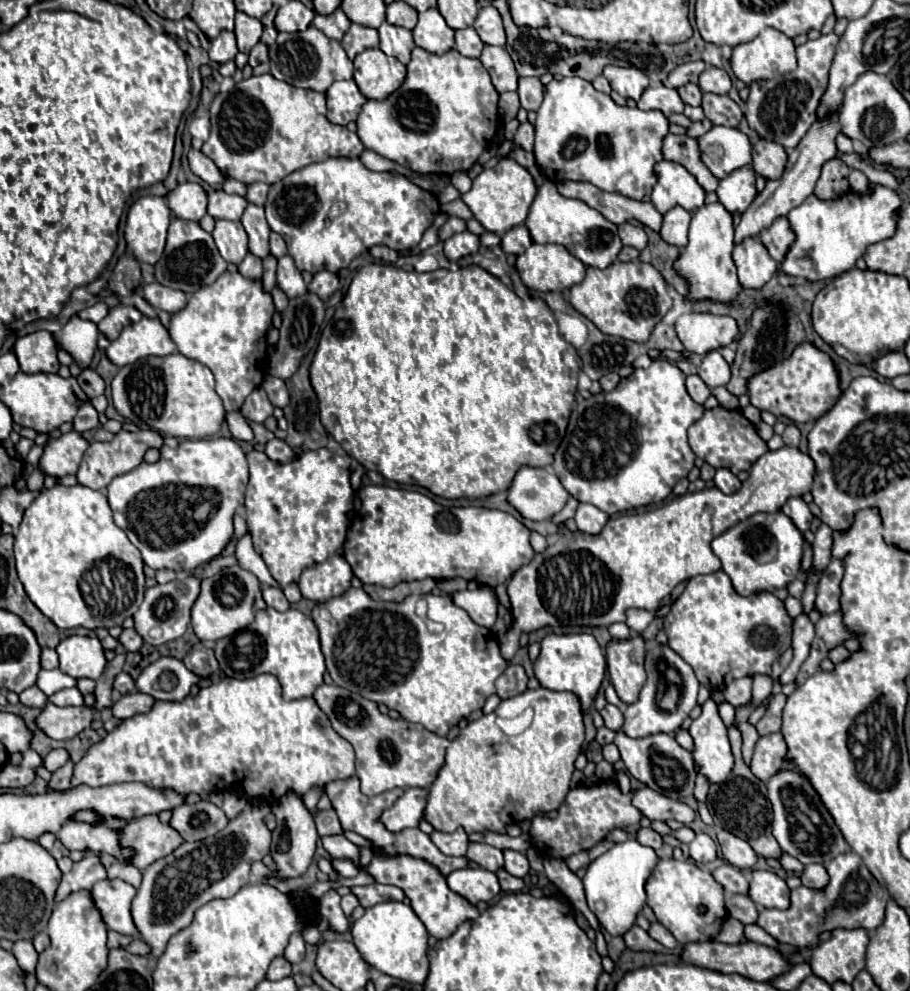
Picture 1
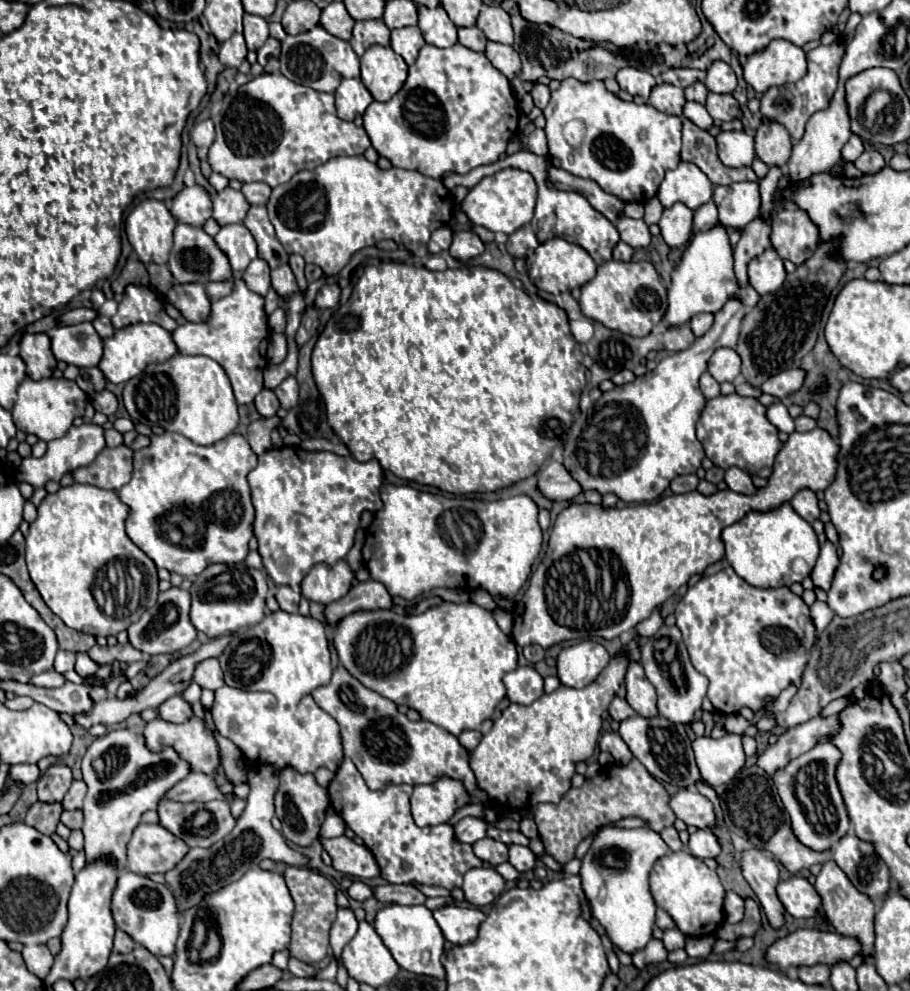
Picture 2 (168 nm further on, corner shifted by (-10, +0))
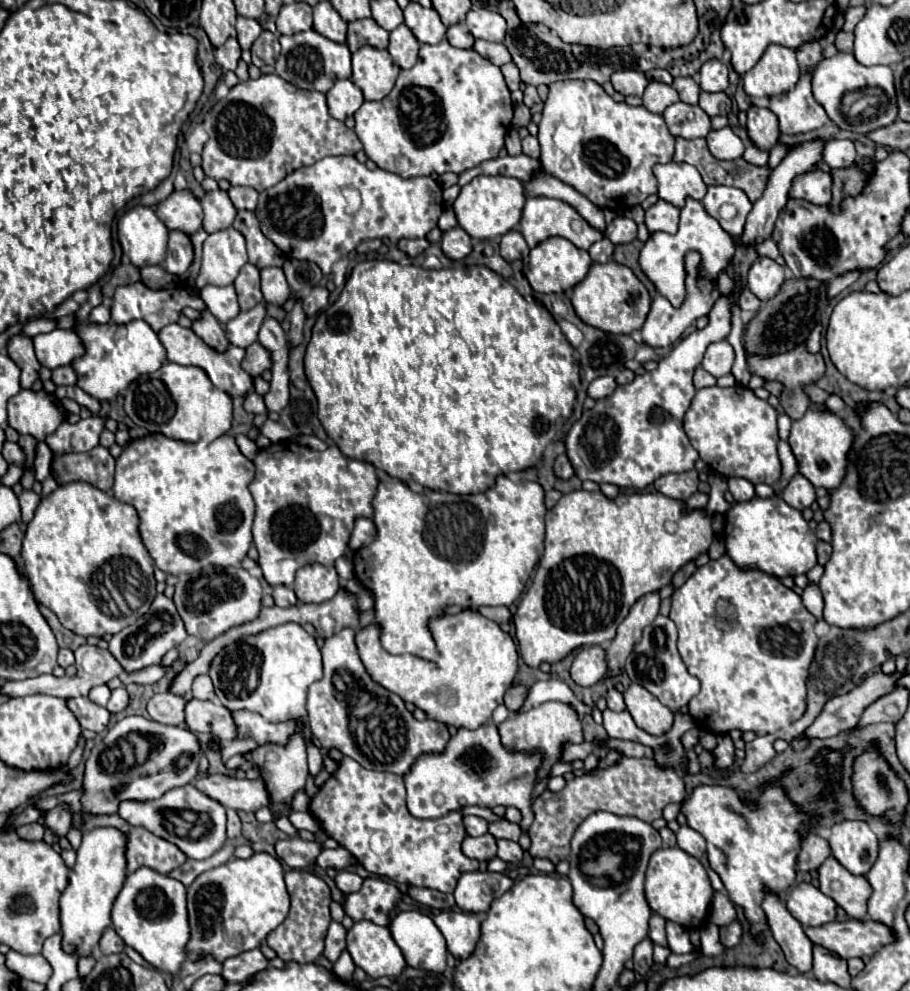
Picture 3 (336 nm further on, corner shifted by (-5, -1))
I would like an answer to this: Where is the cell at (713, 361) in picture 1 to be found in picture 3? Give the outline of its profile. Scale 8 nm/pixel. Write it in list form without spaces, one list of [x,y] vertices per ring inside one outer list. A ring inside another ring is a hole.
[[[717,341],[707,347],[701,367],[705,371],[709,371],[713,377],[723,377],[723,375],[731,373],[733,359],[735,359],[733,347],[727,341]]]

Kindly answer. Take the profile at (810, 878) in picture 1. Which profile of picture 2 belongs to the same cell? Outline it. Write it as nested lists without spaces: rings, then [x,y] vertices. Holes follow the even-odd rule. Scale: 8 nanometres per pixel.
[[[830,860],[822,866],[820,874],[816,876],[814,886],[824,900],[824,912],[828,916],[828,920],[834,924],[834,928],[844,936],[856,936],[862,942],[862,952],[870,954],[870,950],[874,946],[872,926],[874,926],[874,914],[876,914],[876,904],[872,902],[872,898],[868,898],[866,894],[860,894],[860,890],[856,890],[856,886],[852,886],[848,876],[840,870],[840,866],[836,866],[834,860]]]

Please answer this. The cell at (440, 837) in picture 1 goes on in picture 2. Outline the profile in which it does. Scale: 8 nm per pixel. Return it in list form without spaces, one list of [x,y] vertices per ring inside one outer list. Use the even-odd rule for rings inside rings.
[[[466,816],[454,826],[456,838],[460,842],[466,842],[466,844],[474,844],[476,840],[484,838],[486,836],[486,828],[488,828],[488,824],[482,818],[474,818],[474,816]]]

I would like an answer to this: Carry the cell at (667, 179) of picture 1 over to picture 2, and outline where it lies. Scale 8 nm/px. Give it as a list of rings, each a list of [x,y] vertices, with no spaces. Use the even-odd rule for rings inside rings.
[[[680,162],[674,170],[666,172],[666,178],[658,190],[658,198],[664,208],[682,202],[690,210],[696,210],[712,198],[712,190],[712,182],[698,166],[692,166],[690,162]]]

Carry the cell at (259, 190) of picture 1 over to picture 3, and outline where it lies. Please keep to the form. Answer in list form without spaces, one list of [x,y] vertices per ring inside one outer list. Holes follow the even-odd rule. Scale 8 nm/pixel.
[[[231,187],[231,189],[229,189],[229,197],[231,197],[231,201],[233,201],[233,205],[235,205],[237,209],[255,211],[259,193],[257,193],[253,187]]]

